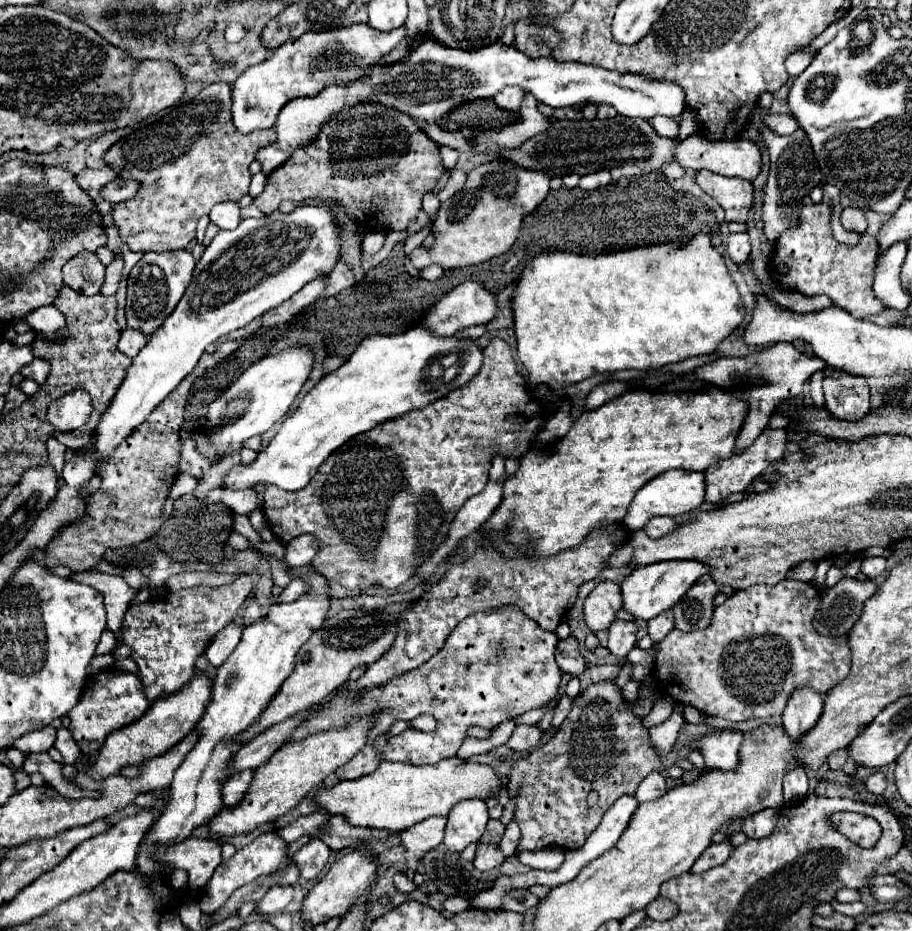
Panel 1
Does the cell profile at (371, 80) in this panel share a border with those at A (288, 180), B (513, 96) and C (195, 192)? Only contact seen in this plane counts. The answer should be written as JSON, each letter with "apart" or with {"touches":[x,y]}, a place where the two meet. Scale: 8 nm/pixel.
{"A":{"touches":[340,114]},"B":{"touches":[510,85]},"C":{"touches":[268,144]}}

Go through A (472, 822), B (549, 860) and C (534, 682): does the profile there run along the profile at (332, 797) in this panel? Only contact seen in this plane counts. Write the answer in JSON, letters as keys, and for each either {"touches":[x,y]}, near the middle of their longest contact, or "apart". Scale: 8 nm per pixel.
{"A":{"touches":[467,799]},"B":"apart","C":{"touches":[417,765]}}

